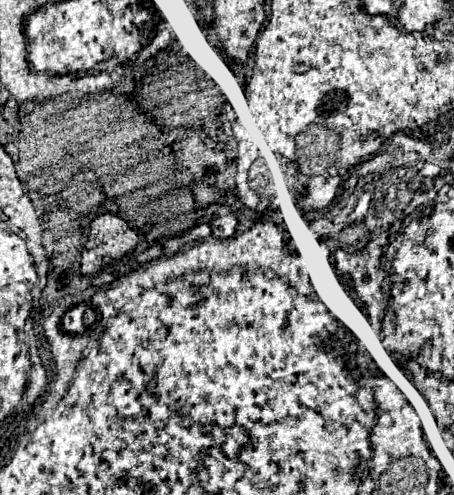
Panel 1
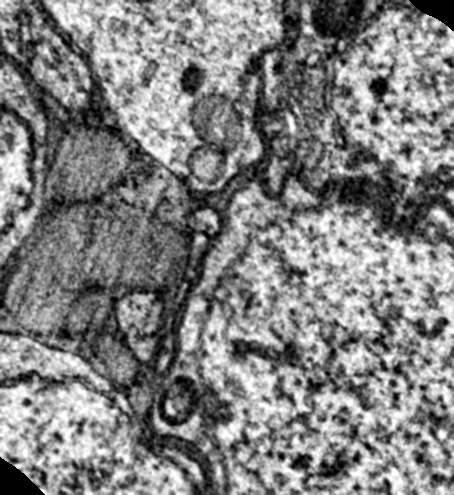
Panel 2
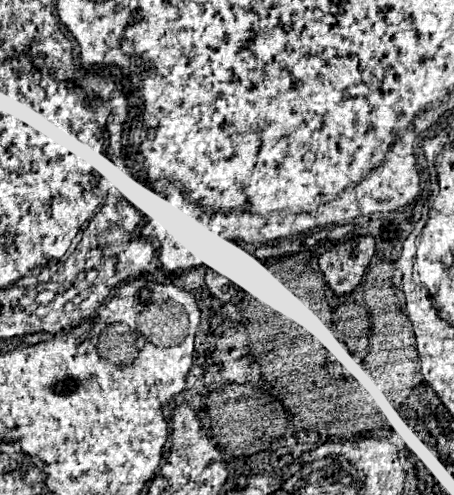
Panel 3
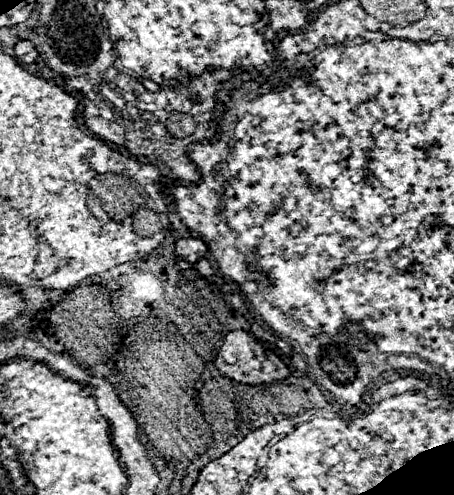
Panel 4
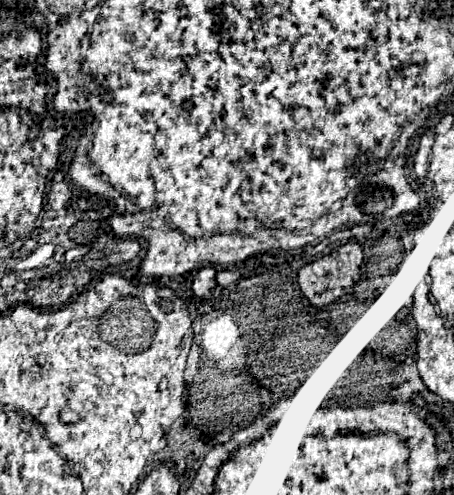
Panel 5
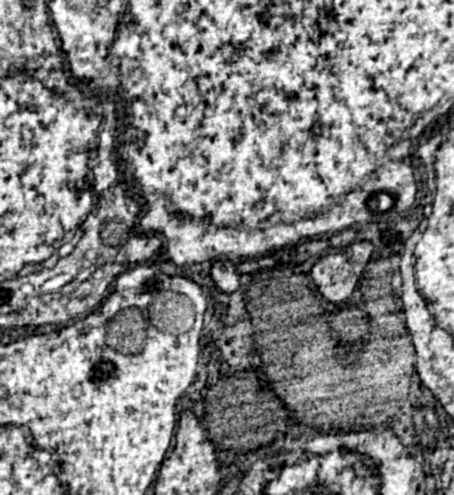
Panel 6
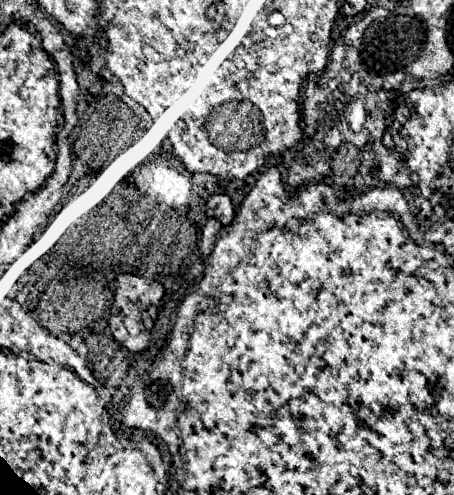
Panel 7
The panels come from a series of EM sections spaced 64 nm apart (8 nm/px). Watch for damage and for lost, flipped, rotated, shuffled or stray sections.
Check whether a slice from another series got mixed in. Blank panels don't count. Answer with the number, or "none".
none

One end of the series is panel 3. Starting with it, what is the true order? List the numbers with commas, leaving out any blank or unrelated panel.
3, 6, 1, 2, 4, 5, 7

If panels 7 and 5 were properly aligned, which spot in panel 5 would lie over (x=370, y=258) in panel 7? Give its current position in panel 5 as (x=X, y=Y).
(x=127, y=137)

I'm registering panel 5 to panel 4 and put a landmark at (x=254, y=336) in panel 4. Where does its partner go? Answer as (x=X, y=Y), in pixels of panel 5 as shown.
(x=312, y=259)

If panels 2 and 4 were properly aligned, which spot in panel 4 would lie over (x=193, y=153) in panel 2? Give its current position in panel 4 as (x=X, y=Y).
(x=128, y=231)

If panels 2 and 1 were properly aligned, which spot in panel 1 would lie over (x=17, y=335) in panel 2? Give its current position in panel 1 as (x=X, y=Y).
(x=11, y=161)

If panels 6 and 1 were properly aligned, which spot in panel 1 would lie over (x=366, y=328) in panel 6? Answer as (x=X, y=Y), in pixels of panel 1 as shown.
(x=69, y=195)

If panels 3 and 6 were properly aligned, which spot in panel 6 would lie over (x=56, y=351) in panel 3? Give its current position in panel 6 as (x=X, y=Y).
(x=65, y=340)

